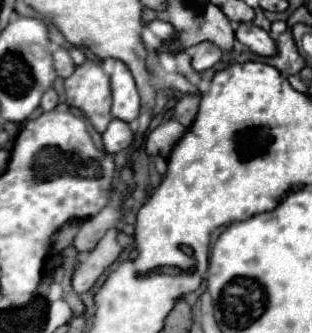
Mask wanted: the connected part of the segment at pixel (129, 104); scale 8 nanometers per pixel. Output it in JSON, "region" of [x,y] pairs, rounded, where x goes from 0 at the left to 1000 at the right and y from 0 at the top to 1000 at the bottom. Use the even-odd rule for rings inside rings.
{"region":[[[388,180],[369,186],[356,222],[356,270],[362,270],[356,342],[381,360],[426,366],[446,348],[446,282],[413,204]]]}

